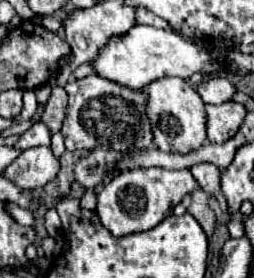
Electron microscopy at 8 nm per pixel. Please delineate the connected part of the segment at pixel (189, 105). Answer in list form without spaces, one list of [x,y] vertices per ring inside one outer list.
[[[161,77],[153,83],[149,83],[147,87],[143,87],[143,91],[149,95],[147,115],[151,119],[151,131],[155,137],[153,143],[161,151],[185,155],[203,145],[203,141],[207,139],[207,135],[205,135],[205,103],[197,95],[197,91],[187,85],[185,79]]]

